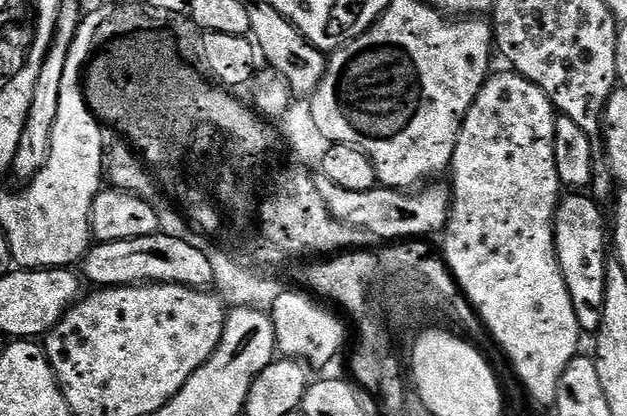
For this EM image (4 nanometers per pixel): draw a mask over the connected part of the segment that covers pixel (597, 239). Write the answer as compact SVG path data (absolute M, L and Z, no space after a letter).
M569 192L557 203L557 217L553 219L559 264L575 304L575 316L585 332L596 332L603 320L603 292L607 288L607 268L611 261L607 218L596 205L600 206L588 193Z

